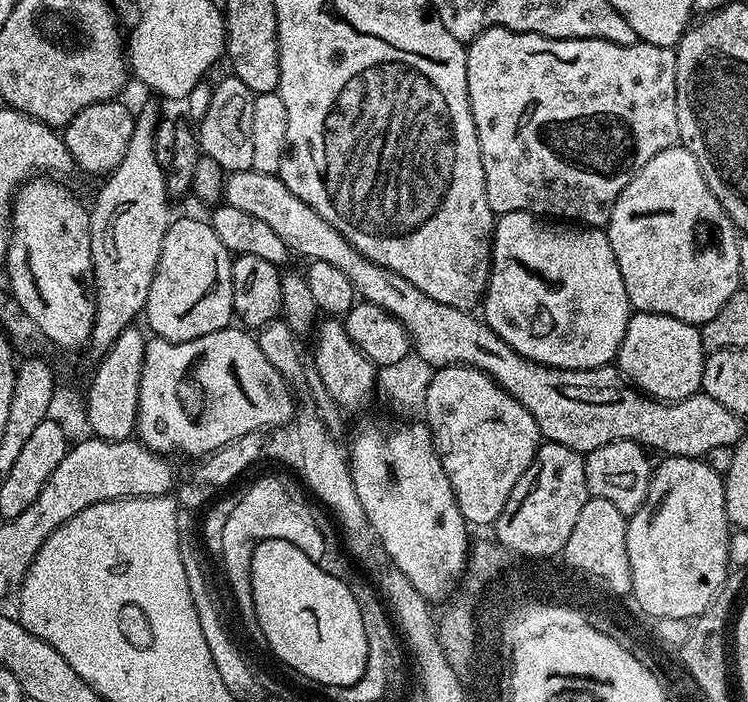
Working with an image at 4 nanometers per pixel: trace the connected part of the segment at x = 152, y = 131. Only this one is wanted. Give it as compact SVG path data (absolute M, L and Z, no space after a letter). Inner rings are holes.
M152 108L135 113L134 134L122 162L103 181L96 201L90 204L90 250L96 293L96 317L90 348L103 354L114 346L122 330L133 327L146 306L150 282L162 254L162 238L170 223L166 168L154 155L158 117Z

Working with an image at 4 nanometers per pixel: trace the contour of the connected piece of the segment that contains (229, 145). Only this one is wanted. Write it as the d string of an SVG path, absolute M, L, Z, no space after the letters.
M228 74L219 85L212 89L210 106L203 120L198 124L200 150L203 155L212 158L225 173L241 172L252 167L254 162L254 141L250 134L250 126L254 122L254 102L257 93L246 86L246 82L237 76Z

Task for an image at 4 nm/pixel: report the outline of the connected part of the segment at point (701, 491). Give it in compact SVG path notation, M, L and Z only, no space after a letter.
M664 456L661 464L657 463L652 470L652 481L648 487L648 497L634 515L627 517L628 529L626 530L626 550L630 558L630 574L632 575L631 599L636 599L636 604L648 616L657 616L660 620L686 620L700 616L710 606L711 602L720 594L730 565L728 562L728 537L730 535L730 525L728 515L724 507L726 506L726 496L724 494L724 477L719 476L710 466L705 464L703 459L695 456Z

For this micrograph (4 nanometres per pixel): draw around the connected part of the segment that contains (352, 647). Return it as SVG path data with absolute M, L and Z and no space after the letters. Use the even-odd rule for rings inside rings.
M261 540L257 544L252 561L250 562L250 578L247 582L250 594L254 598L254 610L258 614L258 632L264 635L264 640L268 643L268 648L285 664L291 668L291 671L298 676L302 672L308 672L308 676L316 676L316 680L328 680L328 684L352 684L352 680L356 680L356 676L362 675L364 669L364 650L366 646L365 627L362 626L362 610L358 606L358 602L354 600L354 594L348 589L342 581L334 578L322 570L319 563L313 557L302 554L302 550L298 550L298 546L294 546L291 540Z

